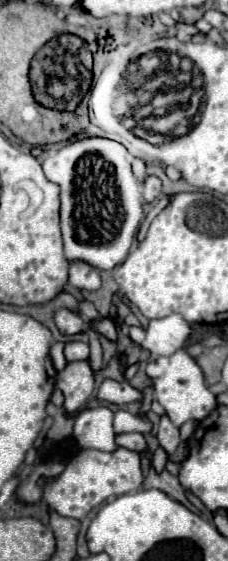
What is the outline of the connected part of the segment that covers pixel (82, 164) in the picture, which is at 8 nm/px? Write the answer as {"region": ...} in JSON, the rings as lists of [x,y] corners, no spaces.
{"region":[[[81,138],[43,160],[45,176],[61,188],[61,234],[67,260],[83,260],[97,270],[119,266],[133,246],[143,220],[141,184],[133,176],[129,152],[109,138]]]}

